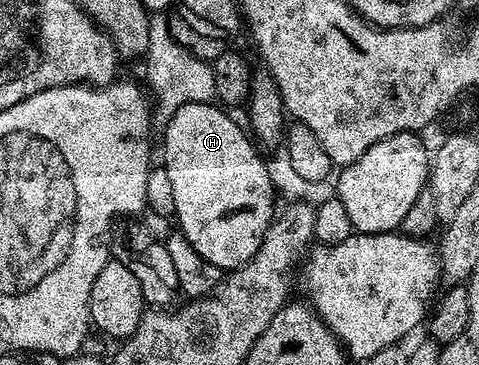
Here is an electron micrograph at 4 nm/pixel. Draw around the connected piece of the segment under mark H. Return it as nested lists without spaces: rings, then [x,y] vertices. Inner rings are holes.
[[[214,102],[209,103],[190,103],[189,105],[181,105],[181,109],[177,109],[177,113],[173,113],[173,117],[168,119],[163,131],[163,159],[167,172],[169,173],[169,182],[173,184],[173,201],[175,202],[174,218],[179,219],[178,230],[189,241],[189,245],[193,245],[193,249],[197,249],[197,253],[201,253],[201,257],[205,257],[205,261],[209,261],[213,265],[217,265],[224,272],[230,273],[236,267],[243,267],[253,257],[253,253],[257,253],[257,249],[261,249],[265,233],[271,227],[271,220],[277,214],[277,196],[273,185],[270,183],[269,173],[267,172],[267,164],[261,154],[260,148],[253,142],[252,136],[248,134],[244,128],[238,127],[230,120],[228,112],[222,106],[216,105]]]

